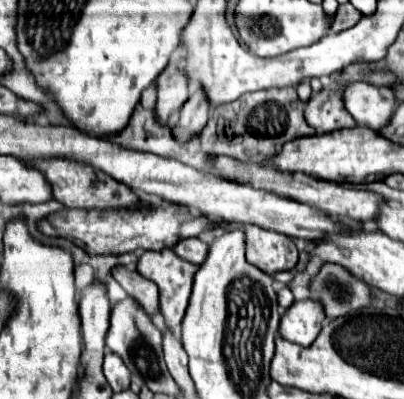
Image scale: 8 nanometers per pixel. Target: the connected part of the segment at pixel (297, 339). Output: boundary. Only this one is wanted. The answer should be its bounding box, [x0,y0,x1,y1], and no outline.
[280,301,326,347]

